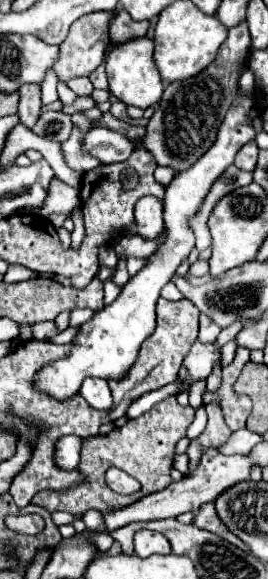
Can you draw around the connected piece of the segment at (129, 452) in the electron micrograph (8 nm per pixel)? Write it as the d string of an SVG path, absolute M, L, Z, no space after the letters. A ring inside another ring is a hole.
M169 396L163 402L155 404L151 412L139 416L137 420L129 420L125 426L115 428L105 436L99 434L85 438L81 448L81 464L77 468L87 478L87 482L59 492L57 498L51 498L51 490L43 490L33 498L33 504L47 508L47 498L49 498L49 508L47 508L49 512L67 510L71 514L83 514L85 510L95 508L101 514L105 514L111 510L125 508L151 492L165 490L173 482L171 468L175 458L175 444L187 434L187 428L193 422L194 416L195 410L191 406L181 406L175 396ZM109 466L117 466L127 474L131 474L133 478L137 478L141 482L141 490L129 496L113 492L105 482L105 472L109 470Z

